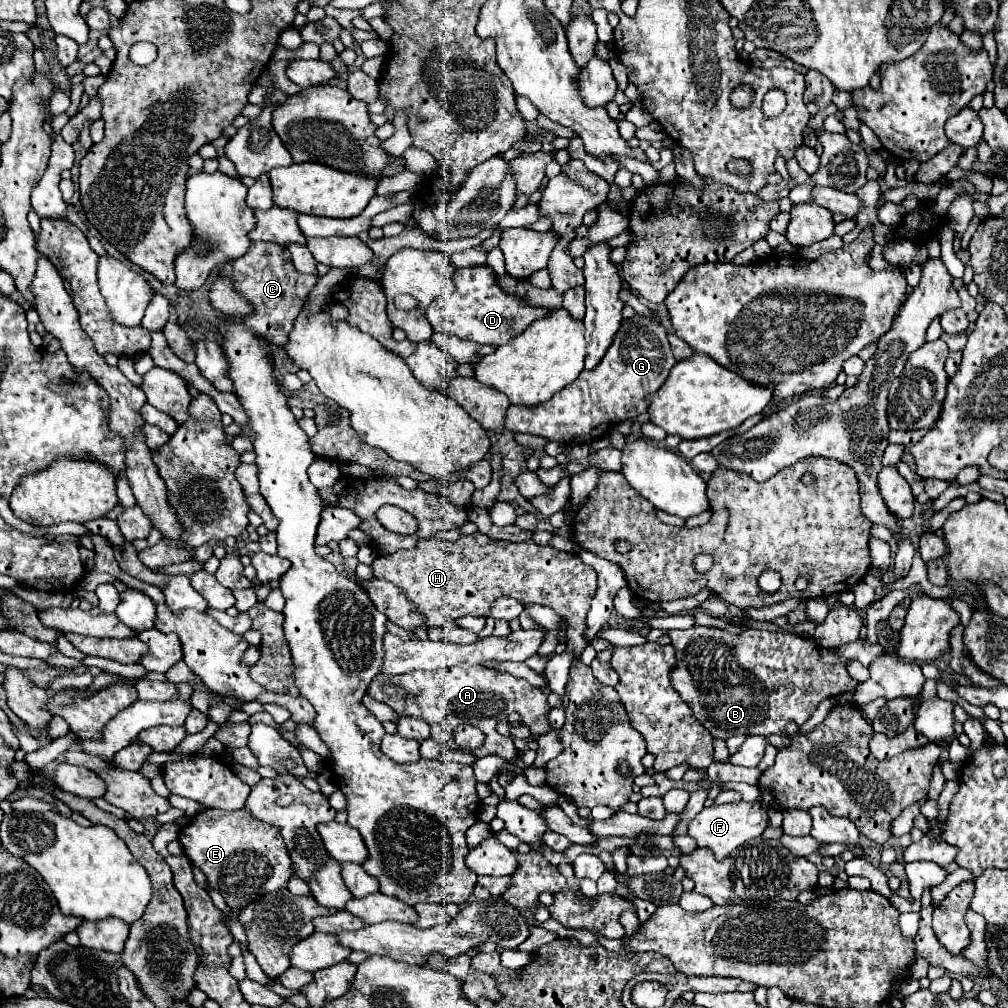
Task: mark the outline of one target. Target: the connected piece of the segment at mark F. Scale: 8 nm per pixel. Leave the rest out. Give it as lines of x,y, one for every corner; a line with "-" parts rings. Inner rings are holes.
758,801
746,803
730,803
730,805
712,805
708,809
702,809
688,825
688,835
696,839
698,847
706,847
714,853
718,861
728,857
734,849
744,845
746,841
762,835
762,831
768,827
768,815
766,809
758,805

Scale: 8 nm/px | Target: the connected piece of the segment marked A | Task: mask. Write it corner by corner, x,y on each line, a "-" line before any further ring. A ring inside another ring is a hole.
462,663
462,665
438,669
438,671
410,671
404,675
394,675
388,681
386,679
380,681
376,675
368,687
368,695
374,697
376,701
386,703
388,707
392,707
398,715
412,715
412,717
424,719
432,729
432,737
446,747
456,745
454,729
460,723
472,723
472,725
480,727
486,735
486,741
480,749
472,751
476,757
498,755
504,759
516,759
514,739
504,737
496,731
496,725
514,711
520,713
522,723
530,729
532,735
538,737
538,735
544,735
550,731
548,713
552,707
548,705
546,695
542,693
540,687
532,687
526,679
512,677
510,673
498,673
498,671
482,667
482,665
-
382,683
396,683
396,685
404,687
410,697
386,697
382,693

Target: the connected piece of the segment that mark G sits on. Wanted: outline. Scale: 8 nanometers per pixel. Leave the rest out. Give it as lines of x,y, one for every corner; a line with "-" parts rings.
654,311
648,317
636,313
632,319
622,321
612,345
592,371
582,371
566,389
534,409
510,405
506,425
510,425
510,431
514,433
540,435
562,445
594,443
610,433
616,423
644,413
648,409
646,397
660,389
674,365
676,359
668,343
668,331
660,323
660,317

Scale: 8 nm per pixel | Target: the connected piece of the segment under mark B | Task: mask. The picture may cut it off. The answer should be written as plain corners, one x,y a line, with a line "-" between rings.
700,625
684,631
672,629
668,637
676,651
670,683
714,739
726,741
734,735
772,733
796,735
824,699
854,693
860,685
848,675
846,665
824,663
820,647
812,637
764,629
732,635

